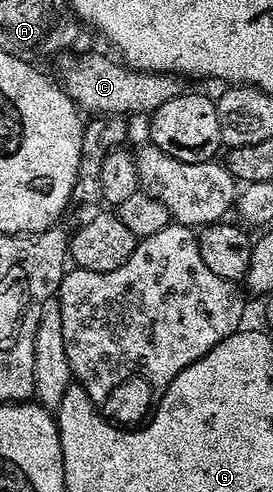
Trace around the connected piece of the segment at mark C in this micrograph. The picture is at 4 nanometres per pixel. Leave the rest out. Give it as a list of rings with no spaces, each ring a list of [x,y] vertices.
[[[83,52],[80,56],[68,55],[59,72],[63,75],[61,87],[76,108],[87,114],[126,117],[129,112],[135,116],[146,117],[157,110],[169,98],[182,96],[185,91],[184,81],[169,72],[139,72],[128,68],[118,59],[110,60],[99,52]]]

